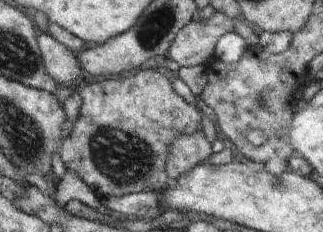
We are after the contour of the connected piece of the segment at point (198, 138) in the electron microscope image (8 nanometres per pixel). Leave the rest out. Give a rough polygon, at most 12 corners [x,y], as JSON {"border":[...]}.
{"border":[[203,132],[170,144],[166,171],[172,182],[211,156]]}

